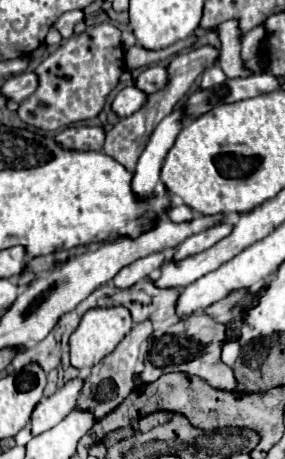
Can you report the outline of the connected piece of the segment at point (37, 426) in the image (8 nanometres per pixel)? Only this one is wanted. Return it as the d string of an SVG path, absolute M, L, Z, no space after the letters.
M82 378L66 382L54 396L42 398L32 412L32 434L54 428L74 406L82 390Z

